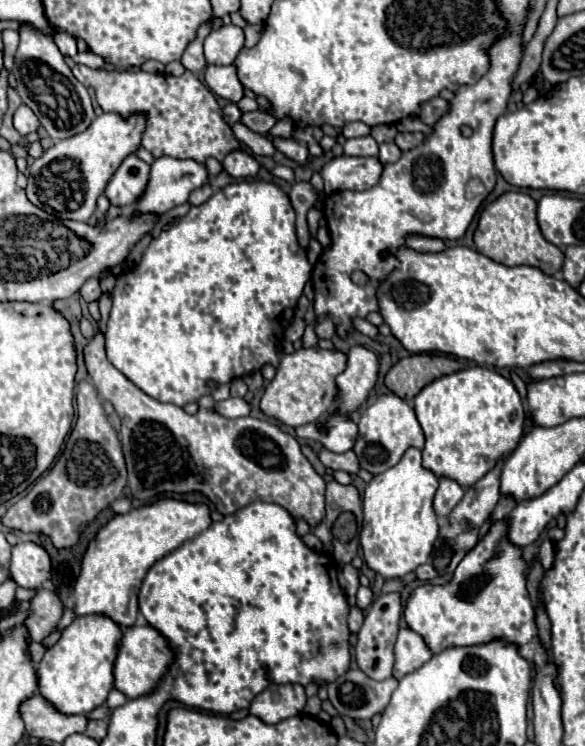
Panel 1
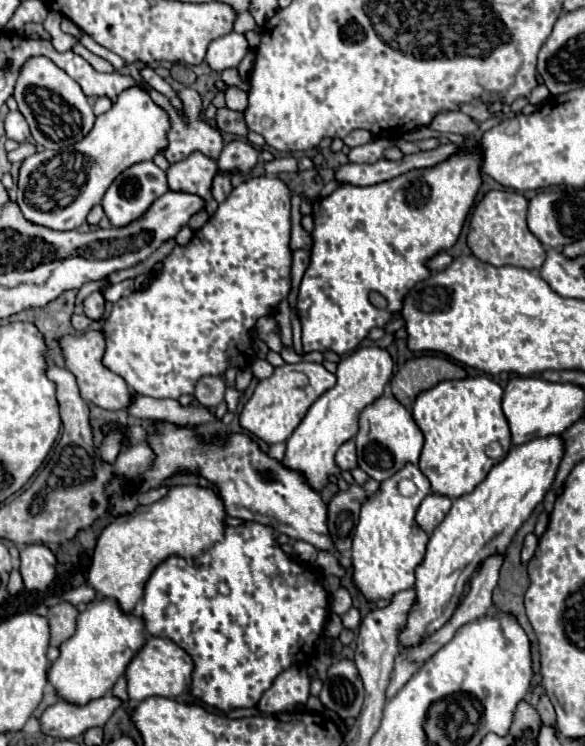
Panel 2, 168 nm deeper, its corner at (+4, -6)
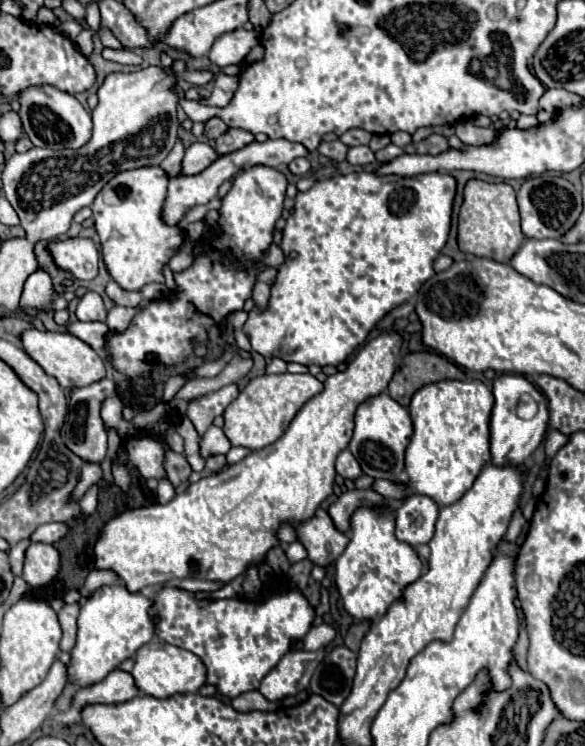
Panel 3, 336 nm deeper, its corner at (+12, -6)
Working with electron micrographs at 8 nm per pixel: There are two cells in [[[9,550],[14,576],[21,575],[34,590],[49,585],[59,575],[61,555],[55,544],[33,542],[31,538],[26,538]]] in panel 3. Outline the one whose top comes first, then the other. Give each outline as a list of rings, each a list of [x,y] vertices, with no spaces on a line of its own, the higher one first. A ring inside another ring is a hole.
[[[31,538],[22,539],[9,549],[9,562],[14,576],[20,576],[23,572],[25,553],[32,542]]]
[[[32,542],[25,553],[21,577],[34,590],[56,580],[61,569],[61,555],[55,544]]]

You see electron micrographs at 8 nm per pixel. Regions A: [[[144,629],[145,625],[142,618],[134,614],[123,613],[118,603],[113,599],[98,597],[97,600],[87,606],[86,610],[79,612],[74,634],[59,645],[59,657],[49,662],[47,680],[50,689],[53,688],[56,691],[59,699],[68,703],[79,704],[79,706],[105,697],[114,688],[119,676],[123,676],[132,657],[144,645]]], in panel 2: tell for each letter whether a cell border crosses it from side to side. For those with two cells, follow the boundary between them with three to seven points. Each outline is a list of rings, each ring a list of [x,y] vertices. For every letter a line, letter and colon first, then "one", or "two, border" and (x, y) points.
A: one

